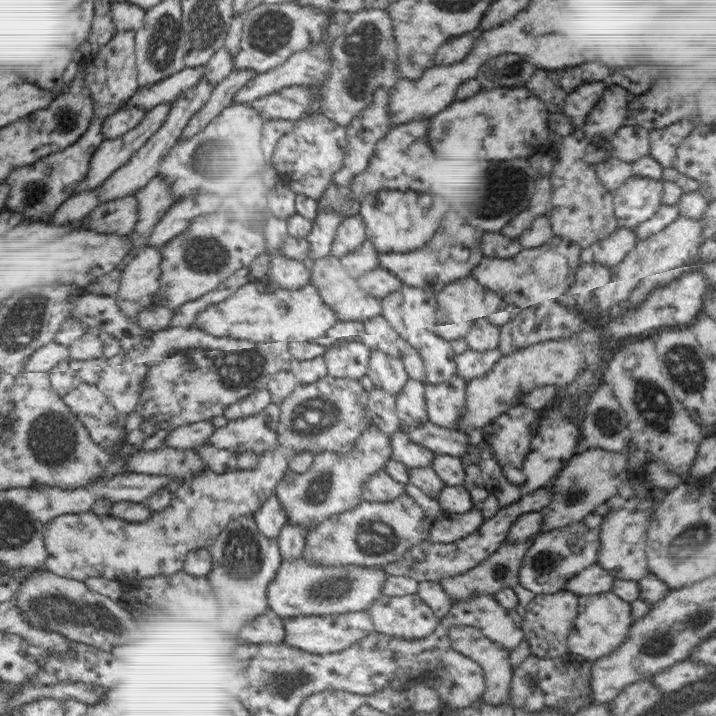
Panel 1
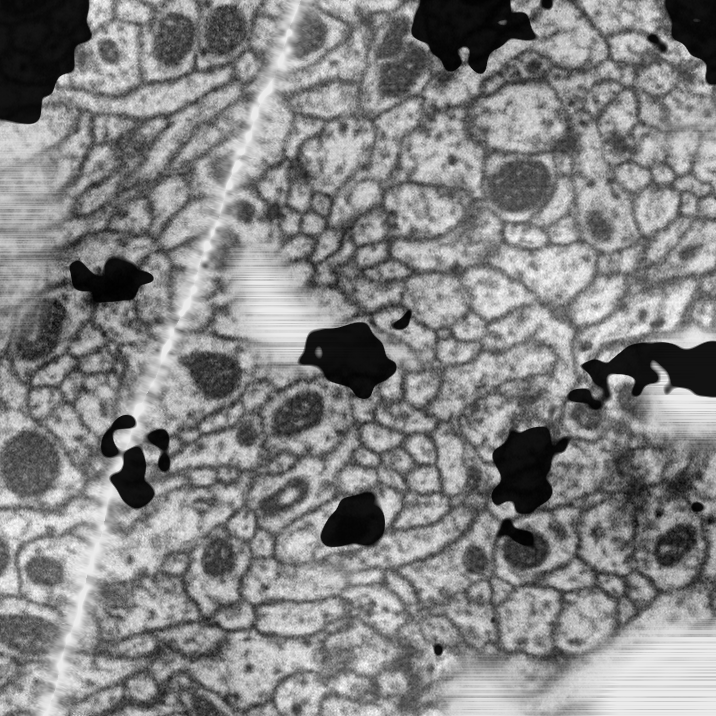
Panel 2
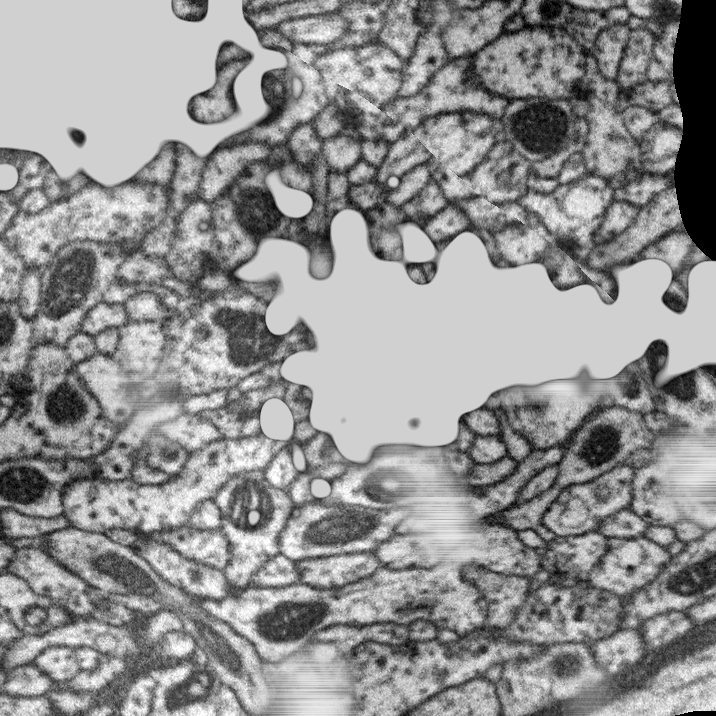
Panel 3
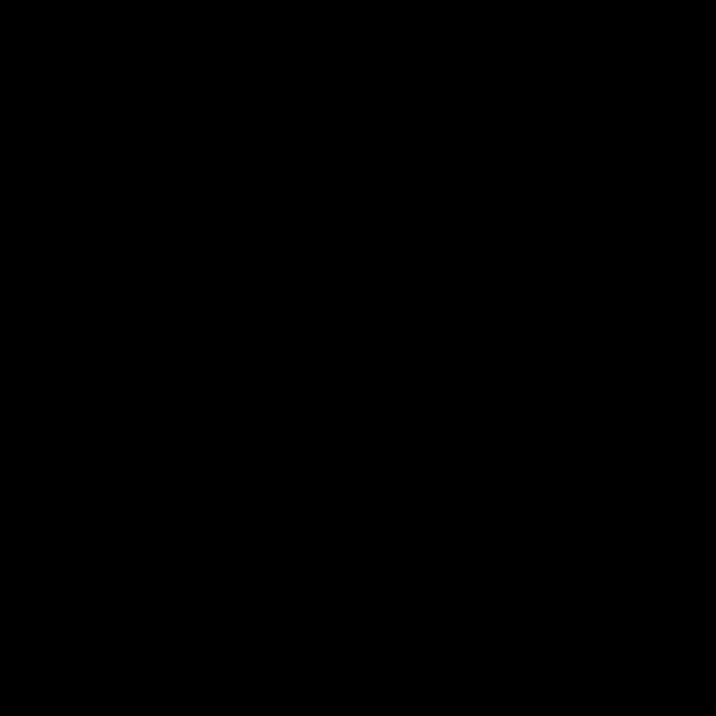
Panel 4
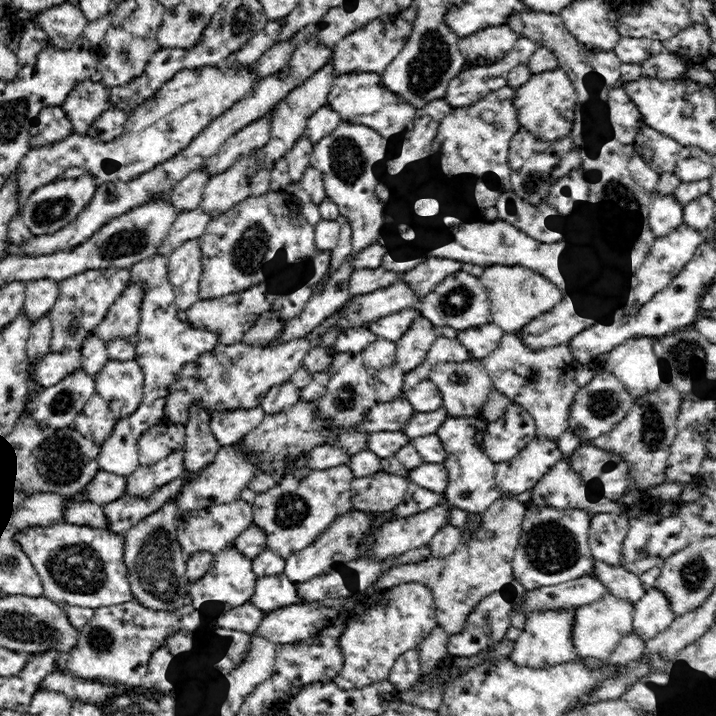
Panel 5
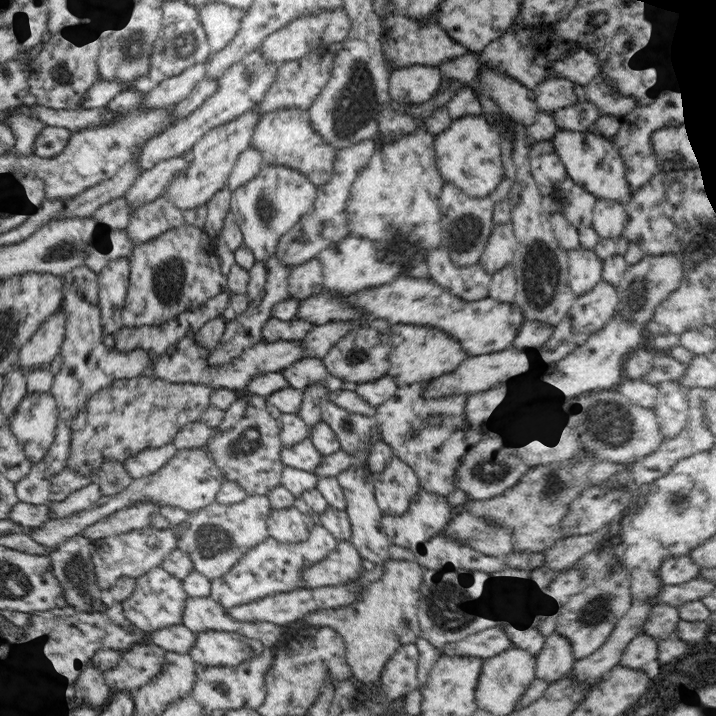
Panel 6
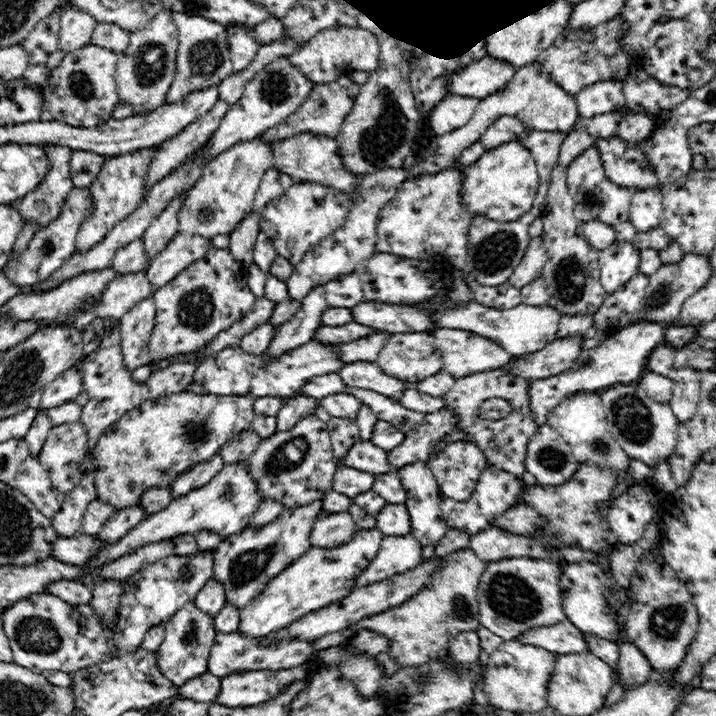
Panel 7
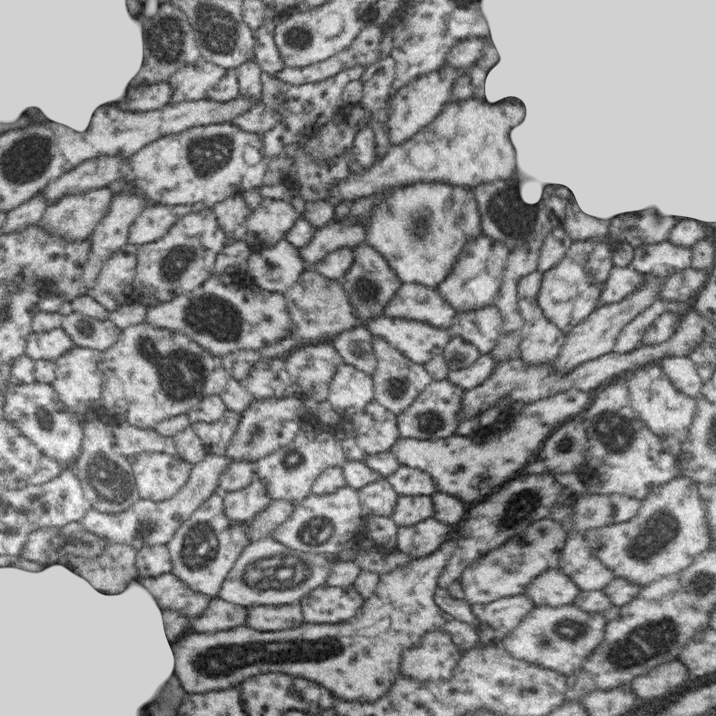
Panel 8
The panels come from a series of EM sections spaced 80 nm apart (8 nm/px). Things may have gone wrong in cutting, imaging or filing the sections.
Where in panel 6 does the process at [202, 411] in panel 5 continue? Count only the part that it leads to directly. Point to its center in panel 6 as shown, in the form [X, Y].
[112, 481]

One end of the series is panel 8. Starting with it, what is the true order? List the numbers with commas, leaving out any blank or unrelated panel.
8, 3, 1, 2, 7, 6, 5

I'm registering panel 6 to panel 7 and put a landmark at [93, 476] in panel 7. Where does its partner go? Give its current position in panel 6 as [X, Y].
[64, 452]

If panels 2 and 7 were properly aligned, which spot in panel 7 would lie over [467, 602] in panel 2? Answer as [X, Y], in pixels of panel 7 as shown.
[459, 648]

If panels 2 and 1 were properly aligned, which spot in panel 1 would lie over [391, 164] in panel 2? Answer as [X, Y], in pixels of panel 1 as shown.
[363, 169]

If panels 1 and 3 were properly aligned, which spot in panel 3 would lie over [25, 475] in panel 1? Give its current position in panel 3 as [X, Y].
[36, 442]

